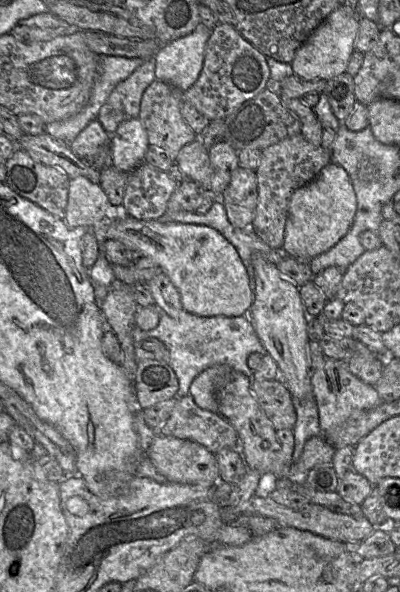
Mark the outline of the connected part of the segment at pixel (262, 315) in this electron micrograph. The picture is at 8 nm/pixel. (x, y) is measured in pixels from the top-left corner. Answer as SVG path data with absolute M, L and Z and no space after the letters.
M255 255L252 259L255 290L248 310L257 337L266 354L276 362L281 379L293 398L312 397L309 338L307 334L307 314L295 283L285 278L276 265L265 257Z

